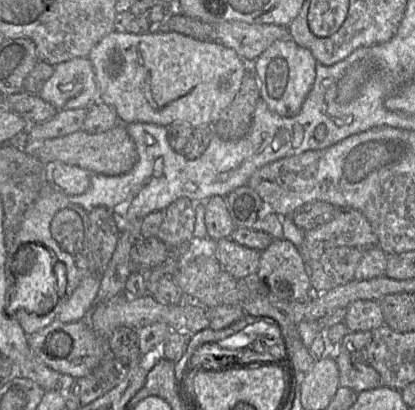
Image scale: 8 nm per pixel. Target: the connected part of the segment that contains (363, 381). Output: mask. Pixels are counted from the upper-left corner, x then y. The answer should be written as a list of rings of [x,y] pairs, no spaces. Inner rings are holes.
[[[344,348],[335,349],[334,360],[339,370],[339,386],[356,393],[381,386],[377,371],[366,363],[356,361]]]

